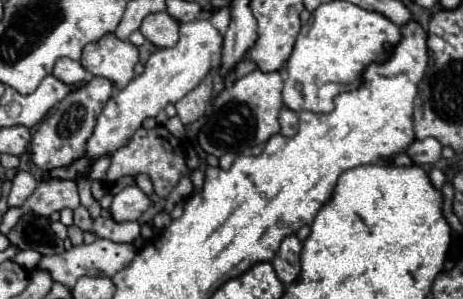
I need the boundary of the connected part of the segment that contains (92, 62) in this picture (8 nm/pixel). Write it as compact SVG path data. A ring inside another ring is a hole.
M106 34L102 40L86 48L80 64L94 76L110 80L116 88L124 88L134 78L138 48L126 40Z

